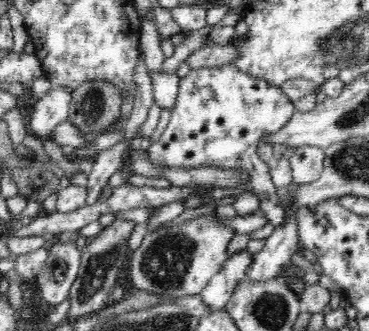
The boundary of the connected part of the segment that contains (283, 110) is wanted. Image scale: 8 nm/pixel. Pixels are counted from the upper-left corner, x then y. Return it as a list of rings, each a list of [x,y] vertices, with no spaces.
[[[233,64],[222,67],[191,69],[184,78],[180,79],[175,106],[170,115],[163,134],[147,150],[148,159],[156,166],[170,166],[170,168],[201,168],[215,167],[225,170],[239,168],[250,176],[252,192],[260,199],[260,209],[268,222],[274,228],[286,224],[285,209],[280,205],[277,188],[271,181],[270,169],[259,155],[257,144],[268,134],[277,132],[292,116],[295,109],[291,99],[276,85],[265,80],[248,76],[235,69]]]

